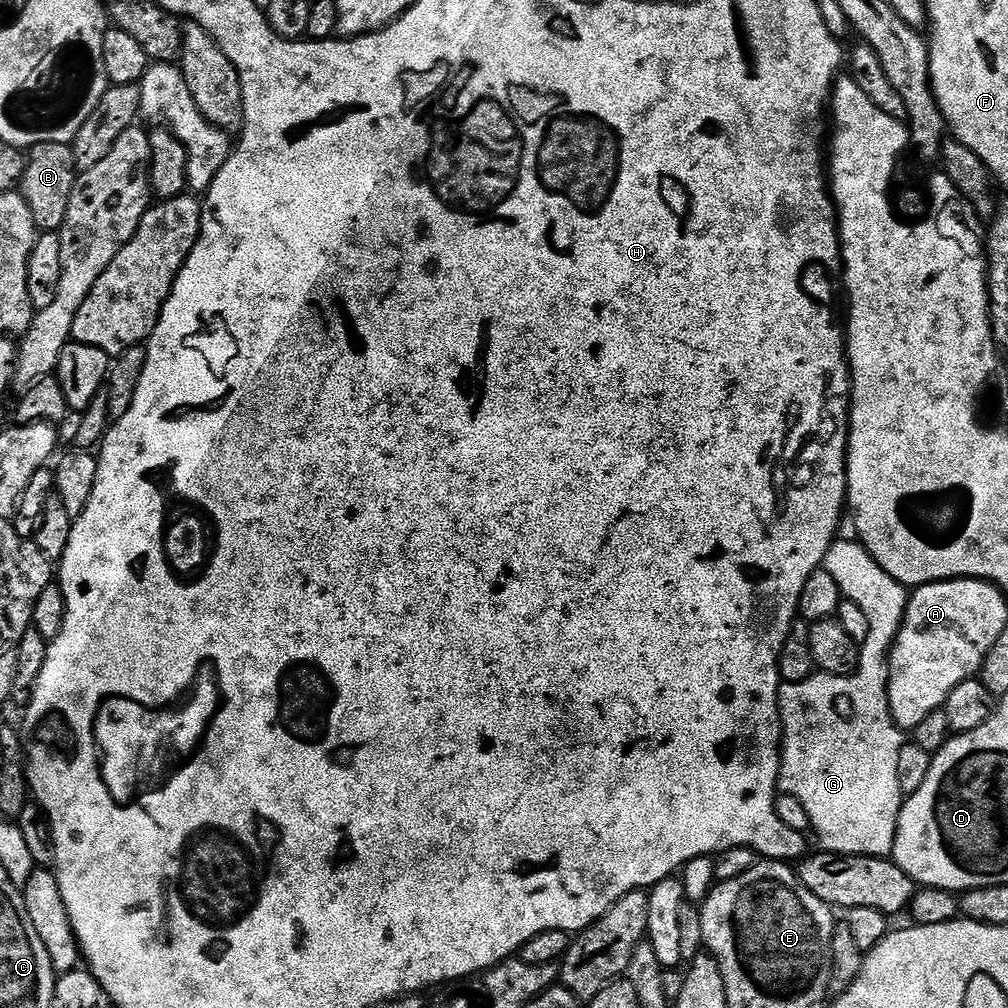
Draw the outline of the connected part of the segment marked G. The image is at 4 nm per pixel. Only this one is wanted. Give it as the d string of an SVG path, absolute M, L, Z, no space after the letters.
M837 538L833 540L830 550L826 554L823 567L838 582L840 595L843 599L854 602L854 606L862 606L862 614L866 614L866 622L870 622L870 634L866 634L866 642L860 649L860 667L850 676L829 676L827 674L813 674L809 680L784 684L780 689L780 722L782 725L782 747L780 750L780 779L778 788L781 793L798 798L808 815L808 823L811 831L816 831L816 836L820 839L819 847L825 852L839 852L841 856L892 856L892 847L896 841L896 823L898 822L898 801L902 793L898 786L898 754L902 746L906 743L905 733L894 722L890 714L890 702L888 701L888 654L892 650L892 644L896 641L898 630L904 621L904 612L908 609L909 589L903 584L899 584L893 576L886 574L882 566L868 553L867 548L855 539L843 540Z

